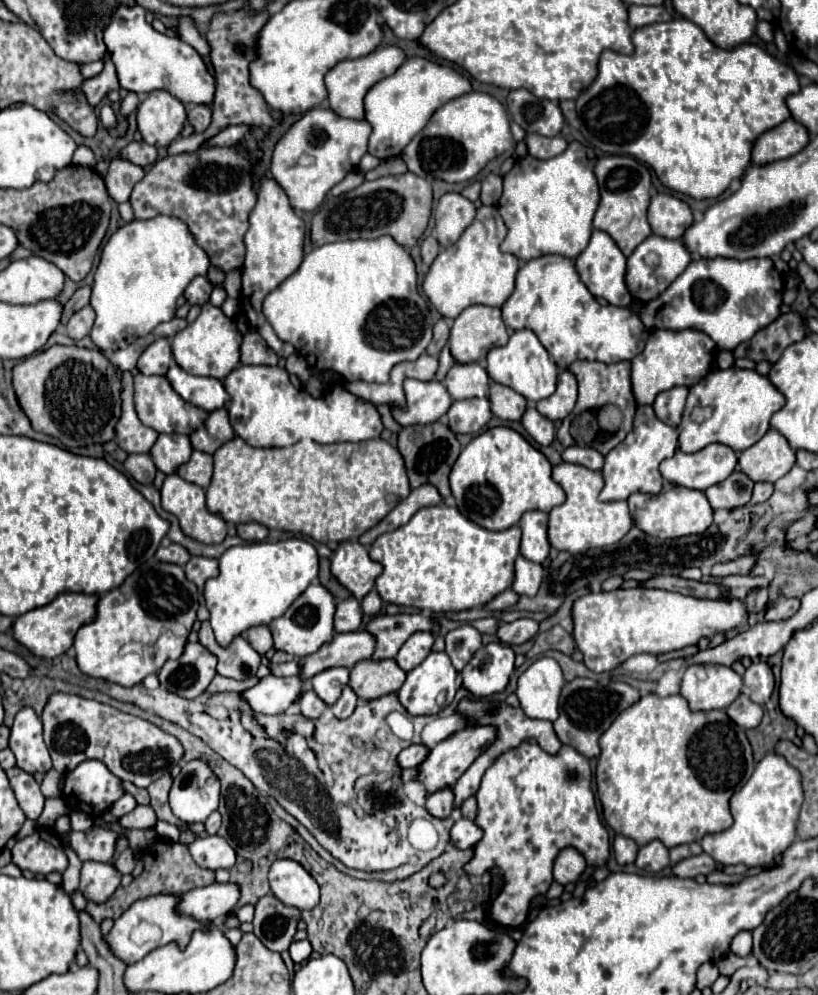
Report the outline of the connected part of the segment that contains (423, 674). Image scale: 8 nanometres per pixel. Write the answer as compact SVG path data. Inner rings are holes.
M431 652L417 668L407 672L407 680L399 688L397 696L411 716L439 714L443 708L447 708L453 702L459 686L461 686L461 678L459 672L453 668L453 664L449 662L449 656L445 652Z

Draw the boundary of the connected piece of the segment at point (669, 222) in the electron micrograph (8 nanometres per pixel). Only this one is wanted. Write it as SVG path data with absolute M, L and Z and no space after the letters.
M655 194L651 198L649 224L653 234L663 238L681 238L689 222L693 222L693 212L687 202L671 194Z

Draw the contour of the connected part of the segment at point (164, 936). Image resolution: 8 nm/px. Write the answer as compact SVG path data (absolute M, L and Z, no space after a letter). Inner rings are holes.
M157 894L157 896L149 896L149 898L141 898L141 900L133 902L133 906L129 910L125 910L121 914L121 918L115 920L115 926L105 936L105 940L111 946L113 954L117 958L121 958L125 964L133 964L133 962L141 960L145 954L149 954L153 948L167 946L169 942L177 942L177 946L181 946L181 950L185 950L185 946L189 944L189 938L193 936L193 930L199 930L199 928L207 926L209 922L199 922L195 918L179 914L177 912L179 900L181 898L175 896L175 894ZM147 924L149 926L157 926L161 930L161 938L159 940L143 940L143 928Z

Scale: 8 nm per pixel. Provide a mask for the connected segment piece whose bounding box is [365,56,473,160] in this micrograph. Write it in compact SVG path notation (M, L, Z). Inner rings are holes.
M421 56L407 58L395 74L377 82L377 86L373 86L365 96L365 120L373 128L369 136L369 154L381 160L399 156L401 150L411 142L411 138L423 130L437 108L471 90L473 88L469 78L465 78L451 66L443 66Z

